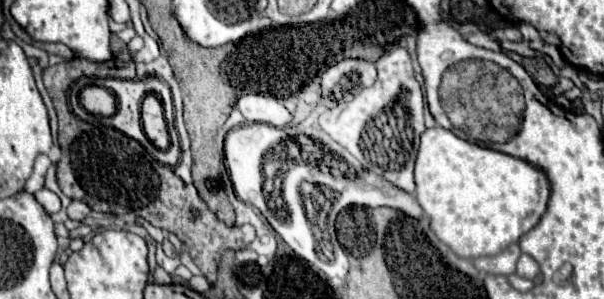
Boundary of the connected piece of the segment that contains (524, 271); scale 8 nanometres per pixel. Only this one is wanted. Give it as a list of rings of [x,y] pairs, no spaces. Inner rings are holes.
[[[521,255],[517,261],[517,275],[525,277],[525,279],[535,279],[535,275],[539,273],[539,265],[533,257],[529,255]]]

